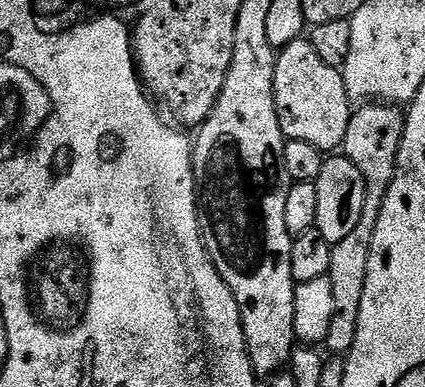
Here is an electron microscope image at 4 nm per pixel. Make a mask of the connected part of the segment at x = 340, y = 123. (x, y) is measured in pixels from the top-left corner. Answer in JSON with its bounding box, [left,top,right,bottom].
[275,39,353,151]

